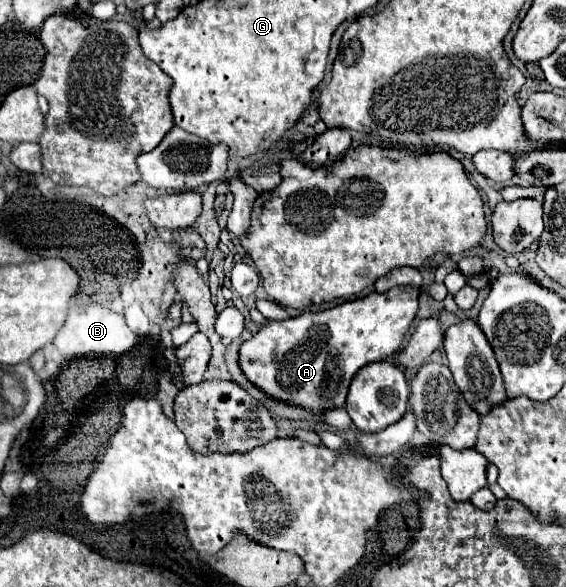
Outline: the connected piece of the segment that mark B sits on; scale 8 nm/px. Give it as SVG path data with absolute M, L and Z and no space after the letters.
M85 303L85 305L73 305L69 309L69 315L57 333L53 345L59 349L63 357L77 357L77 355L89 355L89 353L105 353L105 355L121 355L129 349L133 349L137 343L137 335L125 325L125 319L119 313L109 311L101 303Z

